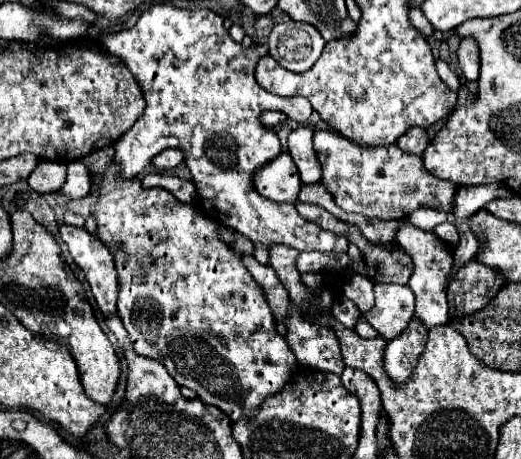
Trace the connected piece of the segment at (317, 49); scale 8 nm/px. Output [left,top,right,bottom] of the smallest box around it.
[267,21,325,73]

